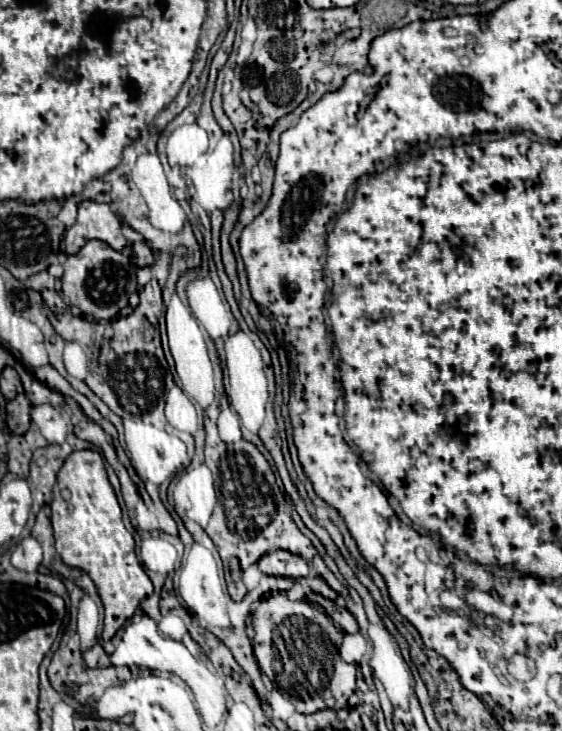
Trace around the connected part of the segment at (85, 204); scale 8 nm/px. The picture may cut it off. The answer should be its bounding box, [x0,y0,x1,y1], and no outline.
[64,201,126,255]

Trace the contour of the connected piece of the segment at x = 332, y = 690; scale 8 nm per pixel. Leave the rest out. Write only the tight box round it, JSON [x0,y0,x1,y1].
[272,601,356,713]

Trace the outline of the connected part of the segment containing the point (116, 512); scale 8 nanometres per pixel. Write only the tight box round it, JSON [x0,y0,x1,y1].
[50,449,152,641]

